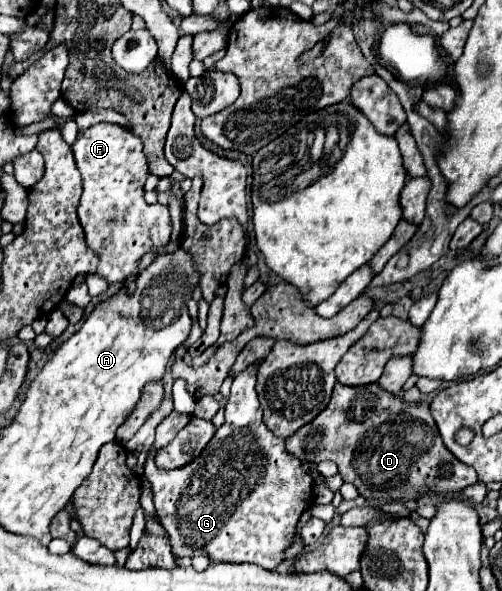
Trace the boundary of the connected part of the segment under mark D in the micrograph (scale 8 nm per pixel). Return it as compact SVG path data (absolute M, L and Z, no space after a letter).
M372 382L370 386L352 386L352 388L336 384L328 406L312 422L296 430L296 434L286 438L284 442L286 442L286 450L300 460L312 464L320 464L322 460L336 462L342 480L354 484L368 502L378 502L378 504L410 502L410 500L418 502L424 494L460 492L478 480L474 468L462 464L458 458L454 458L454 454L450 454L450 450L446 450L426 402L416 402L416 404L404 402L400 396L382 390L378 382Z

